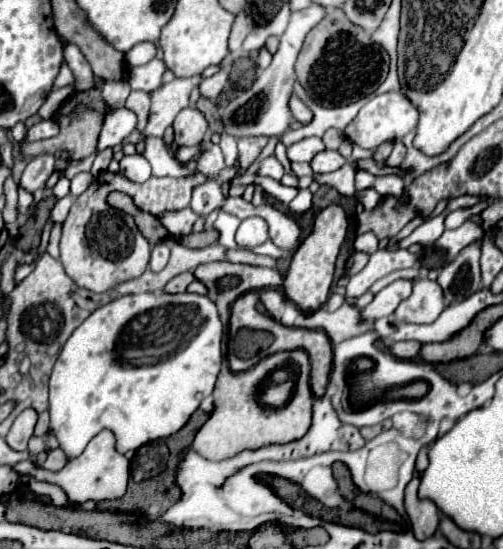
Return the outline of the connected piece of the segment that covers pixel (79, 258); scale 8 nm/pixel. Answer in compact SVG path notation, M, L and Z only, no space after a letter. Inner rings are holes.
M102 172L90 184L90 188L74 200L70 214L62 224L60 262L64 264L66 274L80 288L86 288L92 292L106 292L126 280L138 278L148 268L150 262L150 244L146 238L142 238L140 230L134 224L134 218L106 204L106 196L118 188L126 188L128 196L146 196L146 184L136 184L120 172L116 174ZM102 204L104 204L104 210L102 210ZM96 212L98 216L92 216Z

